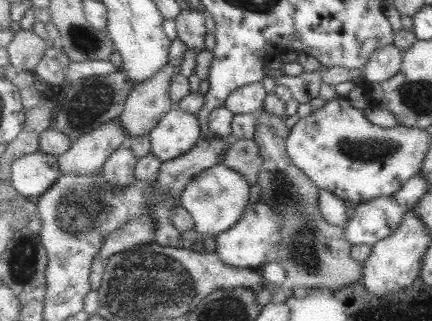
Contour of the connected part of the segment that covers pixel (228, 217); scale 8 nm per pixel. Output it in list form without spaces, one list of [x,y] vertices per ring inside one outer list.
[[[218,164],[197,176],[181,198],[182,205],[194,215],[197,231],[219,236],[231,230],[244,218],[251,201],[251,185],[239,171],[225,164]]]

